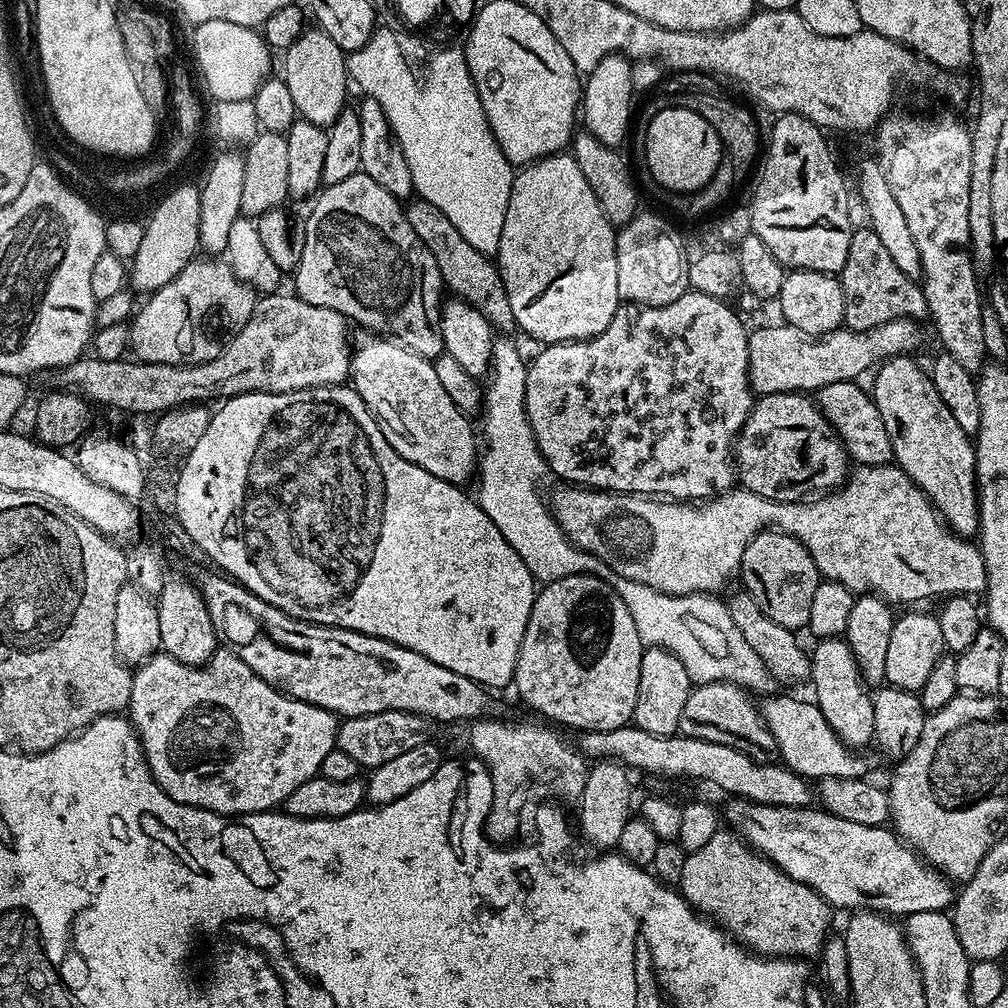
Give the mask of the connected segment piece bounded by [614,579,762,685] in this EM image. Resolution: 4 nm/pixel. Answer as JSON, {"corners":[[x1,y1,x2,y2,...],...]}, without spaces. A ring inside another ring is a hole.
{"corners":[[617,579,614,584,616,593,626,602,626,610,630,610,630,618,634,618,634,630,638,630,638,638,650,648,664,648,686,666,686,674,690,674,693,685,719,684,737,679,739,672,760,672,762,665,758,654,746,638,742,638,742,630,734,626,734,618,730,618,728,605,712,594,693,594,687,596,667,596,665,592,655,592,650,586,639,584,637,580]]}

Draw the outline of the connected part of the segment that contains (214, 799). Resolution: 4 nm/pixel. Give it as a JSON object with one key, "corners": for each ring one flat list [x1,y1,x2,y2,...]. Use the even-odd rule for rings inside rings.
{"corners":[[224,646,217,647,212,659,203,666,183,664,167,654,156,654,146,660,135,669,132,677,132,693,127,711,130,713,132,727,136,729,136,734,140,737,140,746,144,749,144,759,148,761,148,768,152,771,152,776,158,782,161,790,170,798,174,798,174,802,182,802,186,806,217,812,219,816,229,818,239,818,251,812,266,812,283,805,287,796,294,794,294,790,298,790,298,786,302,786,302,782,313,780,316,777,322,766,322,758,326,758,326,754,330,754,336,747,338,720,333,713,326,711,325,708,296,700,292,696,286,696,276,688,272,688,262,677,254,674,254,670,250,670,250,666,246,666,246,662,242,662]]}

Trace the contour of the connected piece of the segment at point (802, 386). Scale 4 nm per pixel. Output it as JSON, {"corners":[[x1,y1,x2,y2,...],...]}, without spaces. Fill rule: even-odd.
{"corners":[[911,317,887,320,866,331,839,328,819,337,789,324,762,326,748,335,749,387,757,395,780,392,817,392,832,382,859,379,864,373,891,356,915,353,922,340,919,324]]}

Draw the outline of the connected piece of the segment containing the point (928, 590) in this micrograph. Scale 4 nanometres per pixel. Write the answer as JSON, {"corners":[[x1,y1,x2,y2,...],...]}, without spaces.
{"corners":[[887,463,860,466,855,470,857,472,853,476,851,473,842,486,819,498,785,502,767,500,744,490,745,542,750,543,765,530,785,532,806,546,824,580,846,586,846,590,854,594,879,596,892,606,912,606,915,600,928,600,931,596,944,598,949,594,977,594,987,589,988,575,979,547,971,539,946,527,945,521,932,507,931,500,900,467]]}

